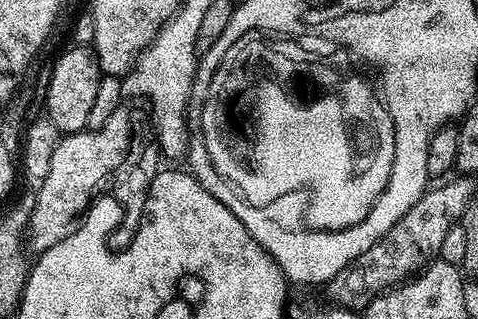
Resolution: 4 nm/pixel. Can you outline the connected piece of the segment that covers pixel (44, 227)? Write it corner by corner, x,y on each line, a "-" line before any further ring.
121,106
101,128
61,135
54,158
50,158
50,174
38,186
34,210
28,219
27,251
29,248
32,254
39,254
50,250
50,246
58,246
98,196
113,196
118,203
124,200
120,210
128,208
128,236
134,239
132,224
140,224
136,216
144,217
150,182
160,170
158,162
160,151
153,125
136,108

